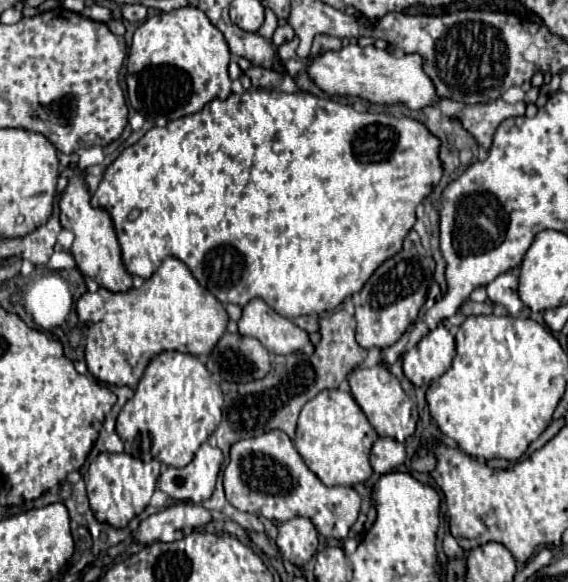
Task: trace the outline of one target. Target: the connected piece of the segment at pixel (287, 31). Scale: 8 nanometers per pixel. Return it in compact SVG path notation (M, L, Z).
M284 24L284 26L278 26L278 28L276 28L276 32L274 32L274 36L272 36L272 42L274 42L276 46L280 46L280 44L292 40L292 38L294 38L294 30L292 30L288 24Z

